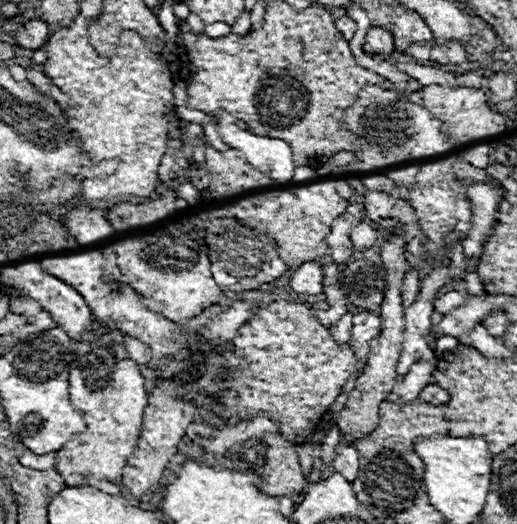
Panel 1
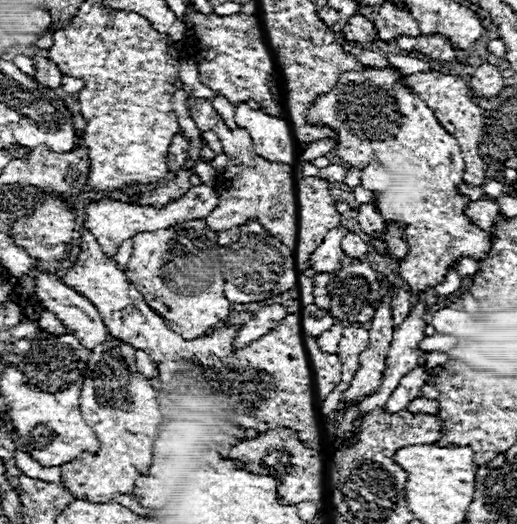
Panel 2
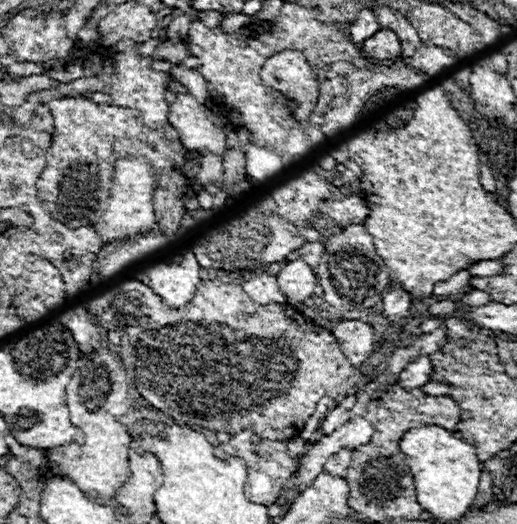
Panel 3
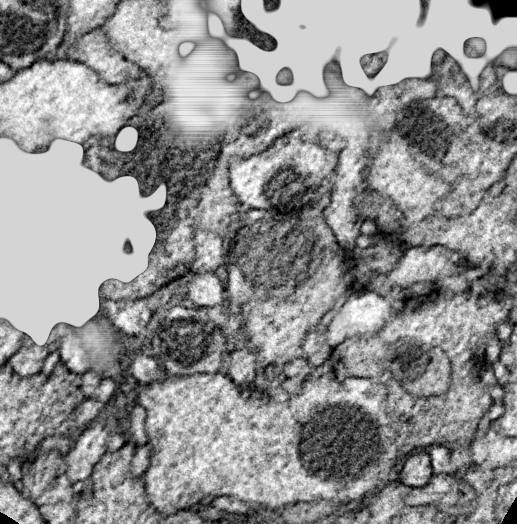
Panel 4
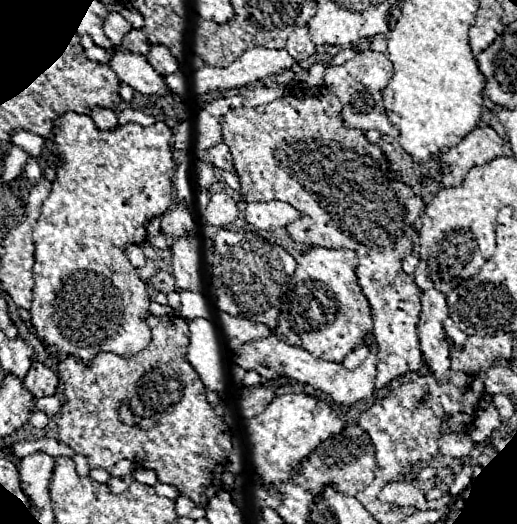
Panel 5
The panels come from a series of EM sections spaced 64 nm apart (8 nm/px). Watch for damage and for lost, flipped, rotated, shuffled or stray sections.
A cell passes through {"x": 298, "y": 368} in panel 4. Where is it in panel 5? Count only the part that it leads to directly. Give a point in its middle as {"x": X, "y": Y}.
{"x": 162, "y": 281}

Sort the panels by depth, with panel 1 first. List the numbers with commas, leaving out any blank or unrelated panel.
1, 2, 5, 4, 3

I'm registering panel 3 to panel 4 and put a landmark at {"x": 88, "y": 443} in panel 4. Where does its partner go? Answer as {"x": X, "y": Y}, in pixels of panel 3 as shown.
{"x": 489, "y": 318}

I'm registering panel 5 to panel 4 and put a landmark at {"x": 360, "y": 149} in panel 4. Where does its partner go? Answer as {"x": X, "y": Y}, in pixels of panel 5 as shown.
{"x": 339, "y": 383}

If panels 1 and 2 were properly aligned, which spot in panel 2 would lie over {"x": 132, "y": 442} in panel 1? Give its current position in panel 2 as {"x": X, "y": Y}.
{"x": 145, "y": 452}

